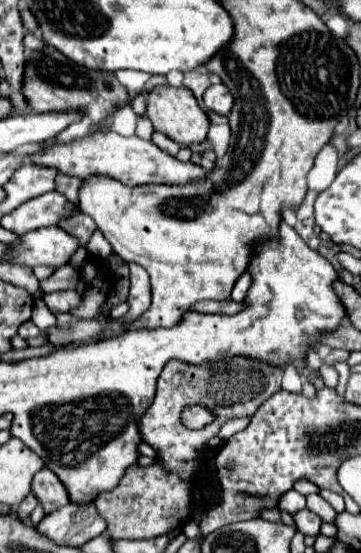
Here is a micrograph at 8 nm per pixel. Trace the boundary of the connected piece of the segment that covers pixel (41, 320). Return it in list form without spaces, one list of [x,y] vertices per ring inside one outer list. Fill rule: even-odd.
[[[43,300],[35,301],[31,321],[42,332],[45,332],[49,327],[56,325],[56,317],[47,308]]]

